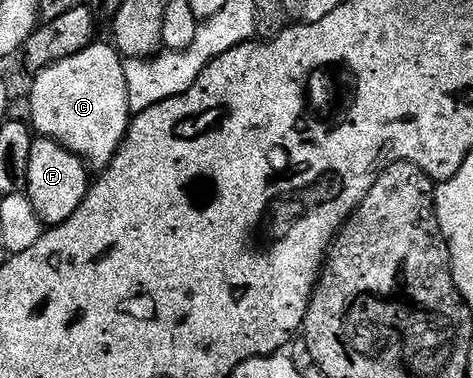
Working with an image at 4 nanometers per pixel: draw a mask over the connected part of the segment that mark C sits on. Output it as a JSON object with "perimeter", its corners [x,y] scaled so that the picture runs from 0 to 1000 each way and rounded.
{"perimeter":[[[199,114],[165,146],[135,151],[87,183],[68,225],[66,339],[82,360],[121,373],[195,442],[237,429],[281,307],[256,143],[235,116],[211,116]]]}

